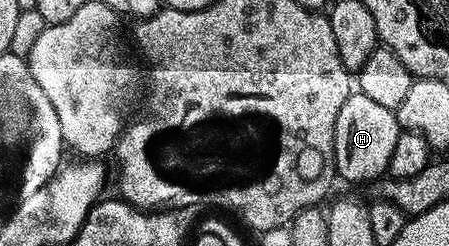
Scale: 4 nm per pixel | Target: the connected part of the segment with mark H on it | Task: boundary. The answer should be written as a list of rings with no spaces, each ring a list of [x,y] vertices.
[[[351,91],[350,97],[340,106],[334,135],[334,170],[346,180],[374,180],[387,175],[390,159],[396,150],[399,134],[395,109],[380,106],[363,92]]]

